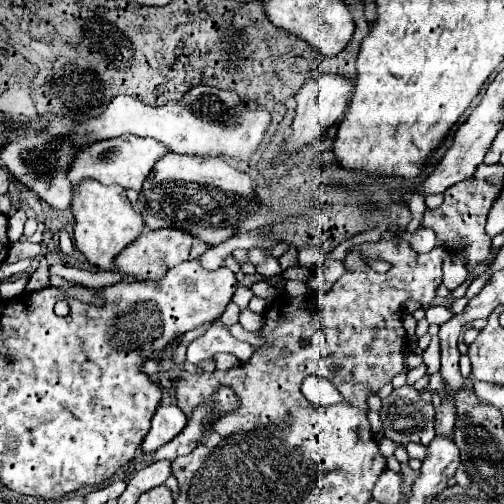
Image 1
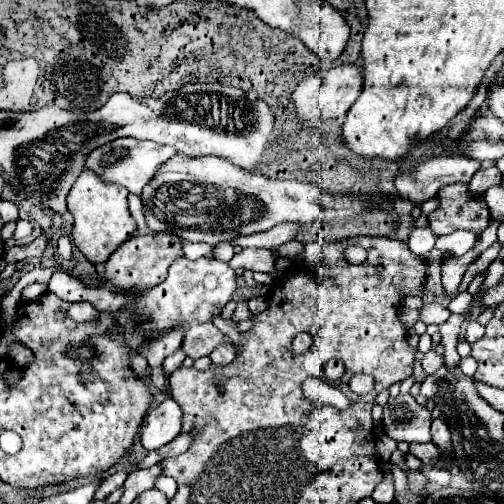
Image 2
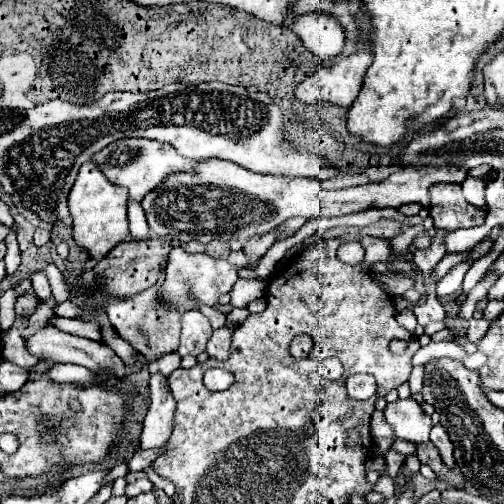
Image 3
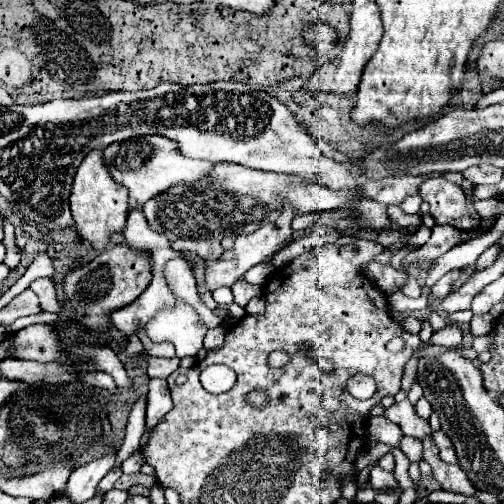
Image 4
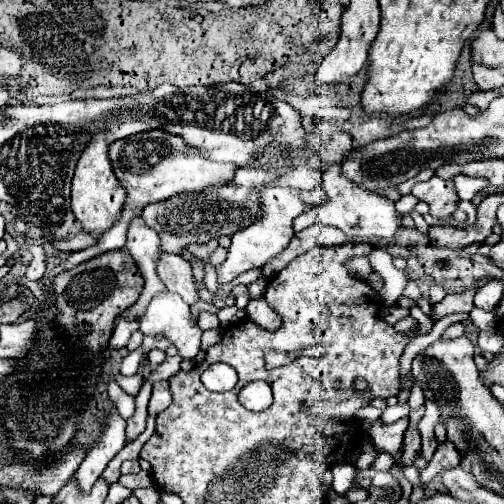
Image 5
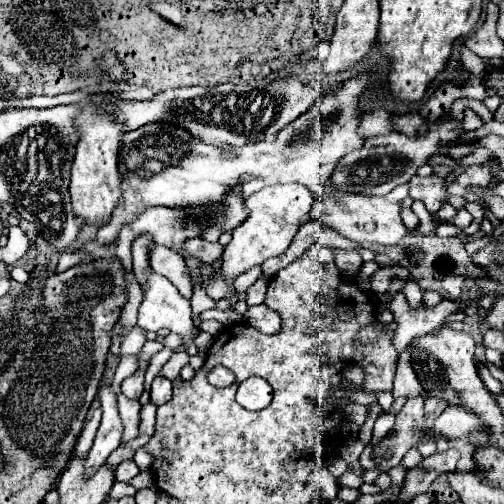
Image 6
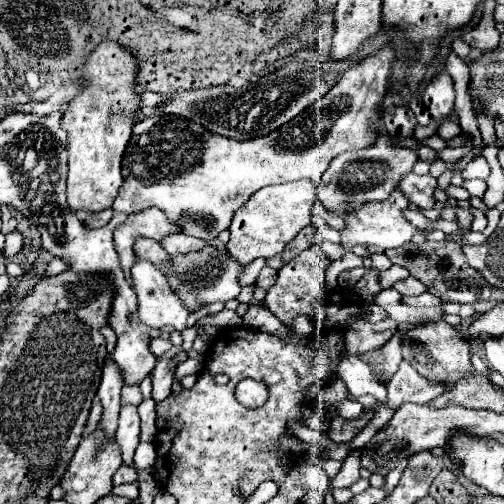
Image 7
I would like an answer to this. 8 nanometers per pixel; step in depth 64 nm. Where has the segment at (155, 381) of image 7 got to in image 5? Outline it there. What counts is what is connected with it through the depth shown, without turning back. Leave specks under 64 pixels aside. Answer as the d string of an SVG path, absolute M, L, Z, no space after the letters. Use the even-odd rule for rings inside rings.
M154 382L152 384L152 398L150 398L150 404L148 404L148 412L150 414L160 414L164 408L168 408L168 404L172 402L172 396L170 396L170 386L168 382Z

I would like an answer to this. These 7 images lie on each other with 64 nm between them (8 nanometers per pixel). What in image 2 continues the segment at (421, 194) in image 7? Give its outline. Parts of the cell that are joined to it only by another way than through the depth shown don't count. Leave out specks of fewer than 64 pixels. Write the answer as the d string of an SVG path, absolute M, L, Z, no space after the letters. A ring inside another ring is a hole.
M450 184L438 192L440 206L428 216L428 226L436 236L452 234L454 230L472 230L480 236L488 222L488 206L484 194L470 194L466 184Z

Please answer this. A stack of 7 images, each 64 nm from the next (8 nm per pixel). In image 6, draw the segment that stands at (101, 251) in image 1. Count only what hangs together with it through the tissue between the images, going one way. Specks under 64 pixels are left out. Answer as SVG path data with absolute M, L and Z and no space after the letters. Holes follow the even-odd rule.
M86 104L82 114L76 118L76 126L80 132L80 142L76 146L76 158L72 164L72 180L70 180L70 196L72 196L72 212L80 216L84 222L104 224L110 220L112 210L116 208L122 190L120 190L120 174L116 164L116 152L122 140L122 128L114 124L108 114L96 112L96 104Z

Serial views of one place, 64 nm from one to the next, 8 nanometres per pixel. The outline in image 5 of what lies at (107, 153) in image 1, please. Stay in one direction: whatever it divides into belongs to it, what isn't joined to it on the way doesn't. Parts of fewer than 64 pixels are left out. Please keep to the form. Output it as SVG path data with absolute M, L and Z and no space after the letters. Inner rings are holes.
M160 130L140 132L136 136L128 136L126 140L116 140L110 144L108 156L112 160L116 178L120 180L120 184L126 188L126 194L128 194L124 210L120 214L120 220L108 232L102 234L100 242L96 242L95 245L85 250L73 252L67 257L67 268L88 261L102 252L124 248L128 222L134 216L138 216L146 204L168 200L182 192L198 192L198 190L204 190L206 186L224 184L224 182L232 180L232 174L238 168L236 164L222 164L222 162L208 160L208 158L200 156L194 148L188 148L180 136L172 136L172 134L160 132Z

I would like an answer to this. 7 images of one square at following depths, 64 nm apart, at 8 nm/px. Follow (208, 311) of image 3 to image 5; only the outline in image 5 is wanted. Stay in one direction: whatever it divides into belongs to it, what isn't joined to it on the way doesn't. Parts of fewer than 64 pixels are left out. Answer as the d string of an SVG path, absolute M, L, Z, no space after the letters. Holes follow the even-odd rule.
M164 254L158 262L158 276L168 290L180 294L190 306L196 304L196 286L192 278L192 266L178 254ZM200 312L198 316L198 326L202 330L212 330L212 328L218 328L220 326L220 320L216 314L210 314L210 312Z

